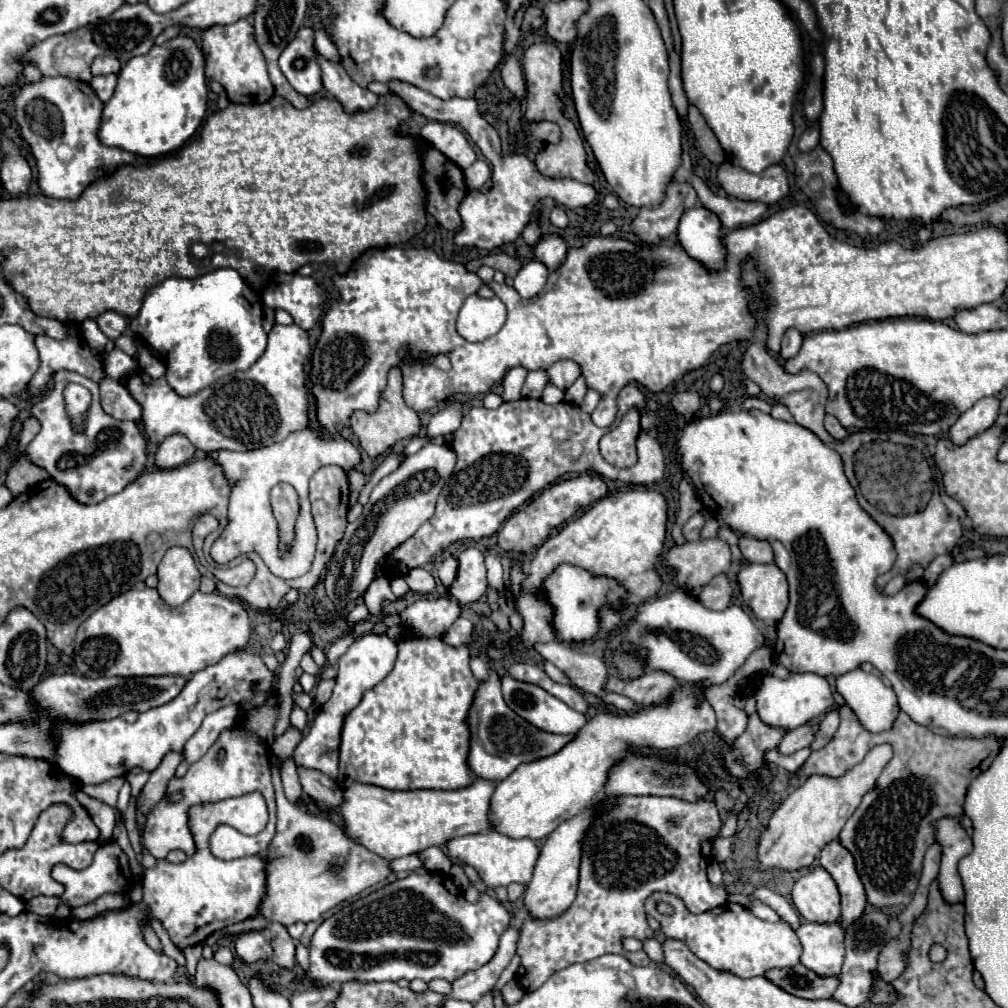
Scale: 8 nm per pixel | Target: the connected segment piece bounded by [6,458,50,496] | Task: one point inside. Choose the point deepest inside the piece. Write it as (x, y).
(23, 474)

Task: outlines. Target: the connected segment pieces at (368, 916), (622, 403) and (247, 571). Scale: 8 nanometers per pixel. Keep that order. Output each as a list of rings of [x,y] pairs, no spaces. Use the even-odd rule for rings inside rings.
[[[414,872],[400,878],[352,904],[338,914],[326,918],[314,932],[310,942],[310,976],[314,984],[332,982],[396,982],[400,978],[420,978],[430,982],[444,978],[448,982],[462,974],[484,966],[498,948],[498,938],[508,926],[510,916],[506,908],[488,894],[482,894],[478,904],[470,904],[452,878],[442,872]]]
[[[624,386],[622,390],[620,390],[620,394],[618,394],[618,416],[620,416],[620,412],[626,412],[626,410],[630,410],[630,408],[642,408],[644,406],[644,394],[638,390],[638,388],[634,388],[634,386]]]
[[[244,560],[244,562],[242,562],[240,566],[236,566],[236,568],[212,568],[212,566],[208,566],[208,570],[210,570],[220,582],[224,582],[224,584],[228,584],[228,586],[246,586],[246,584],[252,580],[252,576],[254,576],[256,566],[254,566],[252,560]]]

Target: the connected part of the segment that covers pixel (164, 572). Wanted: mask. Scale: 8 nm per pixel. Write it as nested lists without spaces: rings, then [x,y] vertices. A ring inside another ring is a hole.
[[[170,548],[158,566],[158,592],[170,606],[184,604],[200,586],[200,572],[192,554],[182,548]]]

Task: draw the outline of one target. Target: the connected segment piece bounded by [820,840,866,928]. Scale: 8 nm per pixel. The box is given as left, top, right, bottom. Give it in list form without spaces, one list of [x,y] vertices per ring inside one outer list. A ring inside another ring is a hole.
[[[834,840],[828,846],[824,846],[824,850],[820,854],[820,864],[834,878],[834,882],[840,890],[840,898],[842,898],[840,926],[848,928],[852,922],[856,922],[860,918],[860,914],[866,908],[864,886],[858,878],[854,858],[846,848],[842,848]]]

